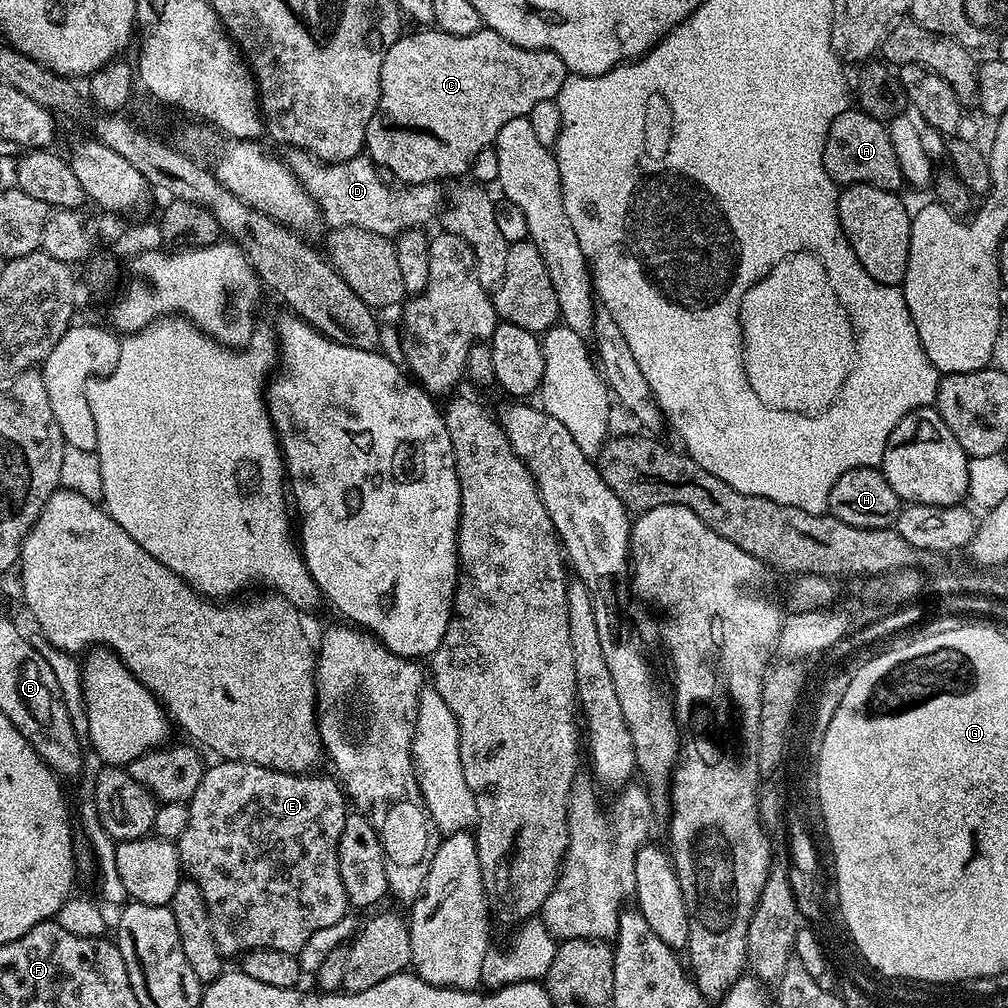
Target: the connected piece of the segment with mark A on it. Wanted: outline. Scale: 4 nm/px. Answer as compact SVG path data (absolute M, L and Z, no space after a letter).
M856 106L845 107L844 111L837 112L834 122L828 125L824 139L824 165L826 174L830 174L838 186L869 184L887 192L899 193L900 187L904 188L906 184L886 124Z

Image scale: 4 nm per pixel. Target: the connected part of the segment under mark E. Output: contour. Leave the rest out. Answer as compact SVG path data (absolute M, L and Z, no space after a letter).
M221 759L220 764L209 763L204 770L202 782L198 782L198 790L194 790L192 799L187 801L188 821L186 830L182 830L178 841L180 867L202 890L202 898L206 898L206 910L210 914L210 930L214 934L214 942L218 942L218 950L225 958L239 957L246 952L259 948L278 950L299 954L302 946L310 939L310 934L323 930L326 926L334 926L338 918L349 911L346 890L342 890L342 874L338 874L338 838L342 838L344 819L350 815L350 804L346 793L331 775L301 774L298 772L279 772L266 766L251 764L245 760Z

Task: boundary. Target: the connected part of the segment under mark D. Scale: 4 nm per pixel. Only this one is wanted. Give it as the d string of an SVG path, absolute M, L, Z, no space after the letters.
M292 150L287 153L286 163L298 178L298 182L314 198L318 206L323 223L329 229L334 228L357 228L358 230L370 230L379 236L395 238L408 228L419 228L427 225L427 220L432 220L441 211L440 203L444 196L440 193L441 185L433 182L431 184L409 184L407 186L395 186L391 188L383 180L381 169L368 159L367 155L361 154L350 158L341 164L325 164L316 156L311 156L309 152Z

